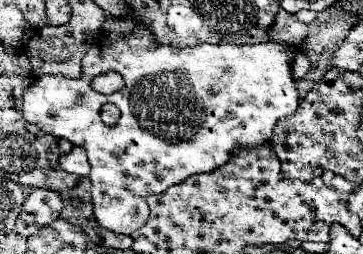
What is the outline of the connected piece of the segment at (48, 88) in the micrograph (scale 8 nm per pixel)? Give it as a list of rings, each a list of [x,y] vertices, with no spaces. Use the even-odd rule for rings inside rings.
[[[137,22],[131,34],[123,36],[123,40],[103,40],[101,44],[91,46],[81,64],[81,78],[69,80],[51,74],[35,78],[23,94],[23,118],[55,138],[85,146],[91,164],[89,178],[95,222],[117,234],[133,234],[149,218],[145,194],[161,194],[193,174],[213,172],[215,168],[225,166],[237,148],[255,148],[271,140],[277,120],[291,116],[299,106],[299,90],[291,68],[295,54],[303,44],[305,40],[299,44],[201,44],[177,48],[157,44],[153,32]],[[109,70],[119,72],[125,86],[109,96],[93,92],[89,88],[91,80]],[[105,102],[111,102],[121,110],[121,118],[115,126],[105,126],[97,116],[97,108]]]

